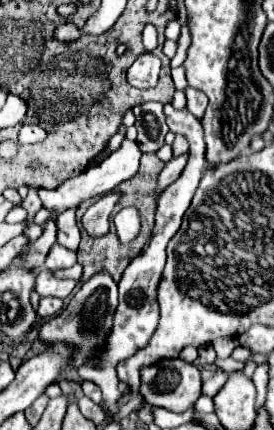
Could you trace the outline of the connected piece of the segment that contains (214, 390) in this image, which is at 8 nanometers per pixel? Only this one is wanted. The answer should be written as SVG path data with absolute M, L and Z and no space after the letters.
M221 371L221 373L215 373L211 379L205 379L203 381L203 393L205 395L217 395L219 389L225 385L225 381L229 379L229 373L227 371Z

